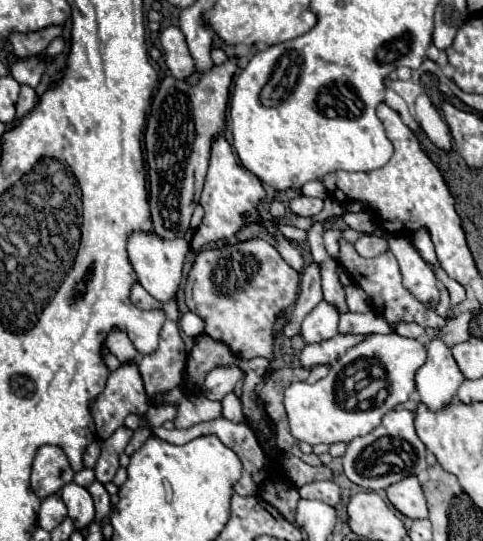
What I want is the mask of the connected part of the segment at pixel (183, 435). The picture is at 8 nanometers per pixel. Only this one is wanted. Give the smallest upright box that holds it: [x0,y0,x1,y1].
[151,418,267,496]

